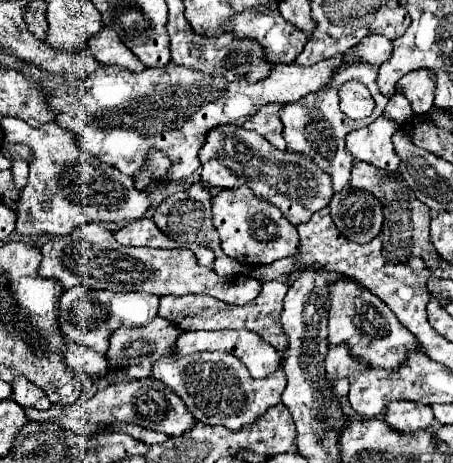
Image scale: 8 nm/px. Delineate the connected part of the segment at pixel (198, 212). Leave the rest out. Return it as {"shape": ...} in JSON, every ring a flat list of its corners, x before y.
{"shape":[[193,182,189,190,185,192,175,192,171,194,167,200,163,200,159,204,159,208,153,214,153,222,159,226,159,230,163,234,167,234,173,240,179,242,197,242,201,246,207,246,215,252,215,264,213,270,219,276,231,276,231,274,239,274,243,272,243,266,239,262,233,262,233,258,229,258,227,254,223,254,221,244,219,244,219,234,215,232,213,220,211,220,211,210,213,210,213,196,211,192,203,186,203,182]]}

